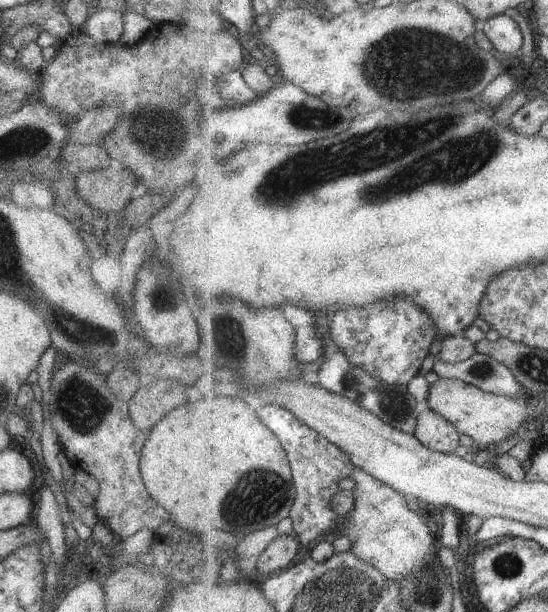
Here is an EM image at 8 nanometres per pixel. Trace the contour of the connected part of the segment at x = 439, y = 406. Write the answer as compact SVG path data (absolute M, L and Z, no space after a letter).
M444 377L439 378L430 387L430 396L428 396L427 405L432 408L434 412L440 412L442 416L447 417L452 421L452 424L456 425L460 434L466 434L474 440L475 445L481 445L484 447L494 444L494 442L500 442L506 440L508 436L512 436L522 424L526 423L528 416L529 402L528 397L525 394L520 396L506 396L503 393L486 392L484 389L477 386L462 382L462 380L447 379Z

